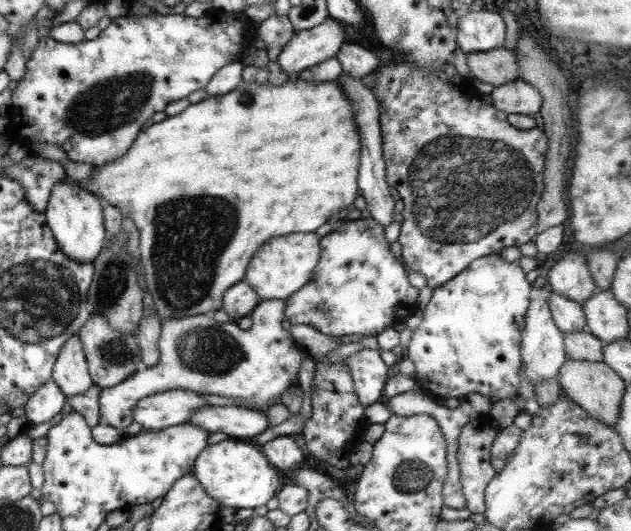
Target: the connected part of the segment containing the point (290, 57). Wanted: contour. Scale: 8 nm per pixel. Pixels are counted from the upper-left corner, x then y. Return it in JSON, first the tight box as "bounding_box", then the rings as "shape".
{"bounding_box":[276,18,347,75],"shape":[[[328,18],[309,29],[296,30],[277,55],[276,63],[286,75],[314,66],[335,56],[347,38],[346,28]]]}

